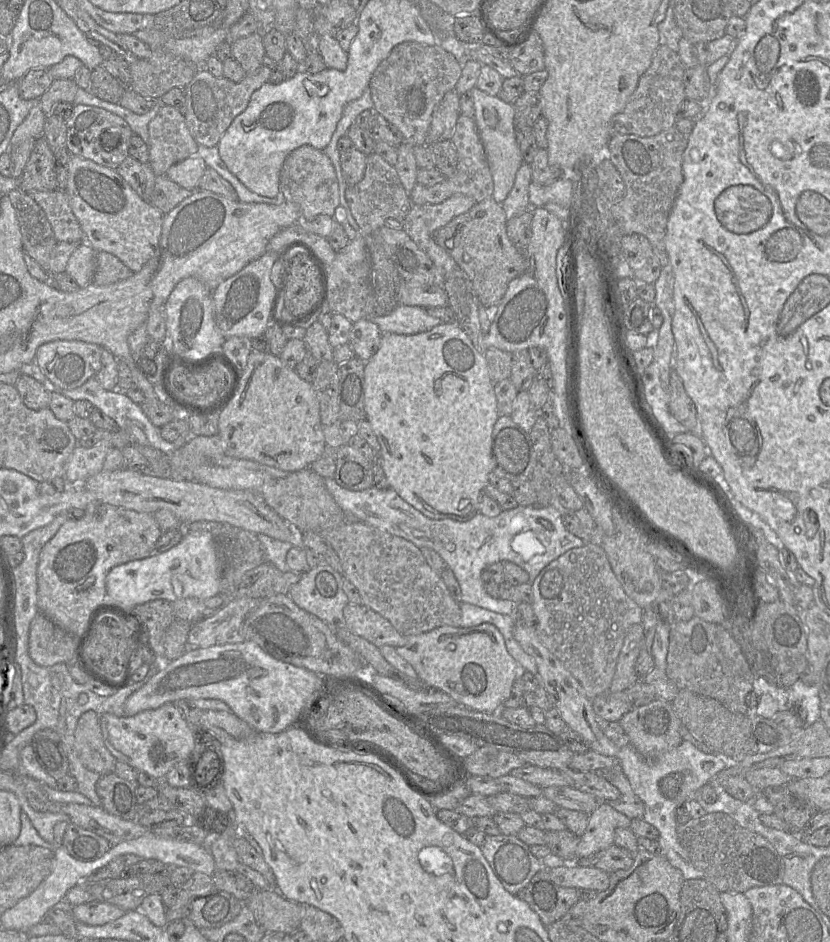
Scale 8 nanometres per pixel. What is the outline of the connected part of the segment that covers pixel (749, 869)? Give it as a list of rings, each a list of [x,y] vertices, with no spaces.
[[[712,812],[700,818],[690,818],[686,823],[677,825],[677,835],[694,867],[703,874],[703,879],[713,884],[720,893],[745,893],[753,887],[783,883],[784,863],[773,845],[763,836],[742,827],[725,813]]]

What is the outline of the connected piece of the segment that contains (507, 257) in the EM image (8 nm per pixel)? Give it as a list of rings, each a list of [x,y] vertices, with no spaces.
[[[493,198],[477,202],[470,210],[455,217],[445,226],[432,233],[432,239],[448,253],[469,279],[471,286],[483,308],[497,308],[510,281],[521,275],[526,269],[523,252],[518,251],[506,233],[506,216],[501,204]]]

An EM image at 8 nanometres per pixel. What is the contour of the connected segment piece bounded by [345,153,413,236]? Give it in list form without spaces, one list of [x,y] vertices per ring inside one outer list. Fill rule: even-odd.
[[[376,153],[366,156],[364,177],[359,183],[346,187],[345,198],[359,226],[359,234],[364,236],[370,236],[380,229],[389,218],[402,223],[413,205],[410,194],[403,187],[395,167]]]

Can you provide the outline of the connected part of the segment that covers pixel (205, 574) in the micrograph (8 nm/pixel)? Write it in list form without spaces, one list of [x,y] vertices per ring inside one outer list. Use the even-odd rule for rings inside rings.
[[[189,532],[180,543],[168,551],[154,553],[140,560],[130,561],[113,567],[106,577],[108,602],[114,602],[123,608],[133,610],[137,605],[152,600],[174,602],[183,598],[207,599],[220,594],[220,560],[217,546],[210,532]]]

